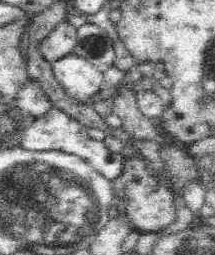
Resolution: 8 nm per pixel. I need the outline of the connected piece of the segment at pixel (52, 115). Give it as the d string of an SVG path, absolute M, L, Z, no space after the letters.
M51 108L45 115L37 118L32 125L22 130L20 147L28 151L59 151L72 154L89 163L95 172L110 181L117 180L125 166L124 157L113 154L101 141L95 141L88 135L88 129L81 122L73 119L68 113L57 108Z

